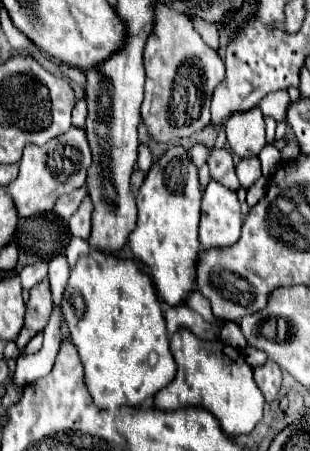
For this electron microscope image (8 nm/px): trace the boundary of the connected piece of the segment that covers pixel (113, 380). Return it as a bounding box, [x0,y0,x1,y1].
[62,249,176,409]

